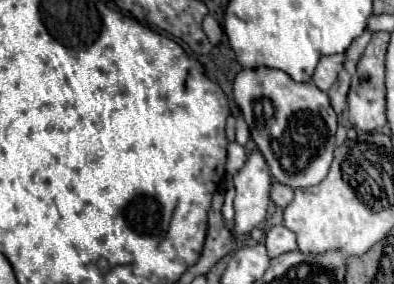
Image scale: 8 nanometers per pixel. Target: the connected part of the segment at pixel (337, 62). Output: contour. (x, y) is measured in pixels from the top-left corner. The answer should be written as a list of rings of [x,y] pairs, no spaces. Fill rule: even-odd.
[[[333,54],[333,56],[321,58],[321,62],[317,64],[317,70],[313,74],[313,84],[319,90],[325,90],[327,92],[329,86],[333,86],[333,82],[337,80],[339,70],[343,68],[343,60],[345,60],[343,54]]]

